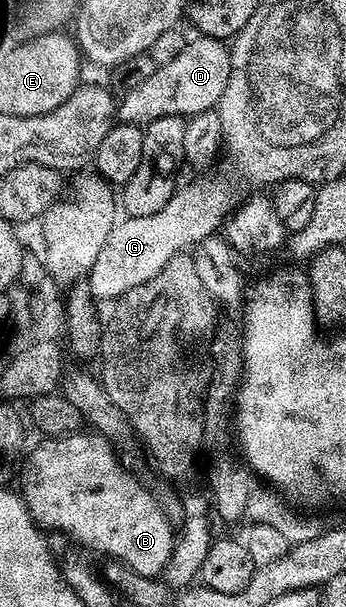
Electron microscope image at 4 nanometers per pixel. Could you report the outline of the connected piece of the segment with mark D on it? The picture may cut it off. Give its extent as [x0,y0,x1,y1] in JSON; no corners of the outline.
[116,36,231,127]

